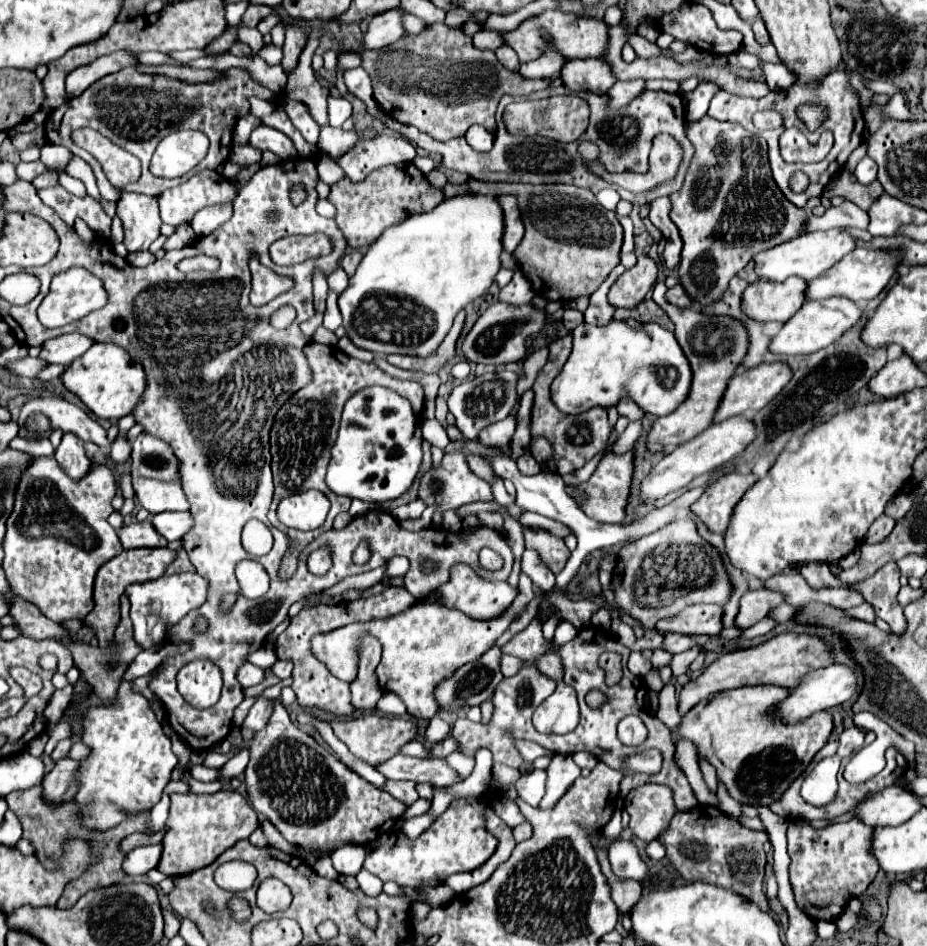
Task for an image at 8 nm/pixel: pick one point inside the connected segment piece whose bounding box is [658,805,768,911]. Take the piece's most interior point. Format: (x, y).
(703, 844)

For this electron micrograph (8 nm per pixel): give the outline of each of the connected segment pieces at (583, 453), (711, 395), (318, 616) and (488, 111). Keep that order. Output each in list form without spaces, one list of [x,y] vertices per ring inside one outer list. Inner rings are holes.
[[[566,335],[566,337],[552,341],[548,363],[538,373],[538,379],[534,383],[536,397],[534,397],[534,411],[532,411],[532,435],[544,435],[546,439],[552,441],[554,461],[558,465],[560,475],[566,475],[570,471],[584,467],[584,463],[588,463],[594,455],[598,455],[600,451],[606,449],[608,439],[610,439],[610,423],[608,423],[608,415],[606,415],[604,407],[592,407],[580,415],[566,415],[552,401],[550,385],[552,385],[554,377],[560,373],[562,365],[566,363],[570,351],[572,351],[572,335]]]
[[[658,281],[654,287],[654,293],[652,293],[652,299],[656,301],[656,305],[660,309],[666,311],[666,315],[674,323],[674,327],[676,327],[674,335],[676,335],[684,355],[690,361],[694,379],[692,379],[692,389],[690,389],[686,403],[682,403],[682,407],[678,407],[678,411],[654,421],[652,431],[648,435],[650,451],[662,451],[664,447],[676,447],[684,441],[694,439],[704,429],[708,429],[712,425],[714,413],[722,401],[722,395],[728,387],[730,377],[734,375],[736,367],[742,363],[742,359],[748,353],[748,331],[742,325],[742,321],[728,317],[728,315],[708,315],[704,311],[696,311],[690,307],[676,307],[666,301],[666,297],[664,297],[666,291],[668,291],[668,287],[664,285],[664,281]]]
[[[390,587],[384,589],[380,595],[374,595],[370,599],[358,599],[358,601],[344,601],[336,607],[326,607],[318,605],[314,609],[304,609],[296,617],[292,617],[288,629],[278,635],[276,639],[276,655],[278,659],[288,659],[294,663],[294,673],[292,673],[292,689],[298,697],[298,703],[304,707],[318,707],[324,711],[332,711],[336,715],[348,715],[352,713],[352,703],[350,703],[350,683],[336,679],[328,667],[318,661],[310,649],[310,639],[318,633],[330,633],[338,627],[358,623],[358,621],[372,621],[372,619],[386,619],[390,615],[402,613],[408,607],[414,605],[414,597],[403,587]]]
[[[434,23],[420,35],[406,35],[406,39],[390,47],[362,51],[362,67],[372,79],[374,99],[388,117],[404,125],[414,125],[438,141],[460,137],[472,125],[482,125],[494,133],[494,113],[502,95],[530,95],[552,83],[552,79],[520,77],[518,71],[506,69],[494,51],[476,49],[472,37],[444,23]],[[486,77],[490,77],[490,83],[486,83]],[[466,87],[474,87],[476,95],[466,95]]]

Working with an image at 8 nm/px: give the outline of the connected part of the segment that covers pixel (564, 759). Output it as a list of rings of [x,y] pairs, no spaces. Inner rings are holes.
[[[554,755],[550,767],[548,767],[548,783],[546,783],[546,795],[540,803],[542,809],[552,807],[564,793],[566,787],[570,787],[570,783],[574,783],[574,779],[580,777],[580,767],[576,767],[576,763],[572,761],[570,755]]]

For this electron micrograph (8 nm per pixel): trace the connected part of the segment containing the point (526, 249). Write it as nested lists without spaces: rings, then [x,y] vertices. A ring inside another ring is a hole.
[[[470,179],[470,187],[474,193],[492,193],[492,195],[508,195],[508,193],[516,193],[518,197],[518,207],[522,211],[522,221],[526,223],[526,235],[522,239],[522,243],[518,245],[518,251],[514,251],[514,257],[518,259],[520,263],[520,269],[524,271],[524,275],[530,279],[532,287],[536,289],[536,295],[538,297],[544,297],[548,301],[570,301],[570,299],[578,299],[578,297],[584,297],[584,295],[592,295],[600,283],[610,275],[610,271],[620,263],[620,247],[622,247],[622,225],[618,223],[616,219],[616,213],[614,211],[606,211],[594,195],[584,195],[582,189],[574,187],[574,185],[564,185],[564,183],[552,183],[552,185],[530,185],[530,183],[484,183],[484,181],[476,181],[476,179]],[[580,203],[586,203],[586,207],[576,207]]]

